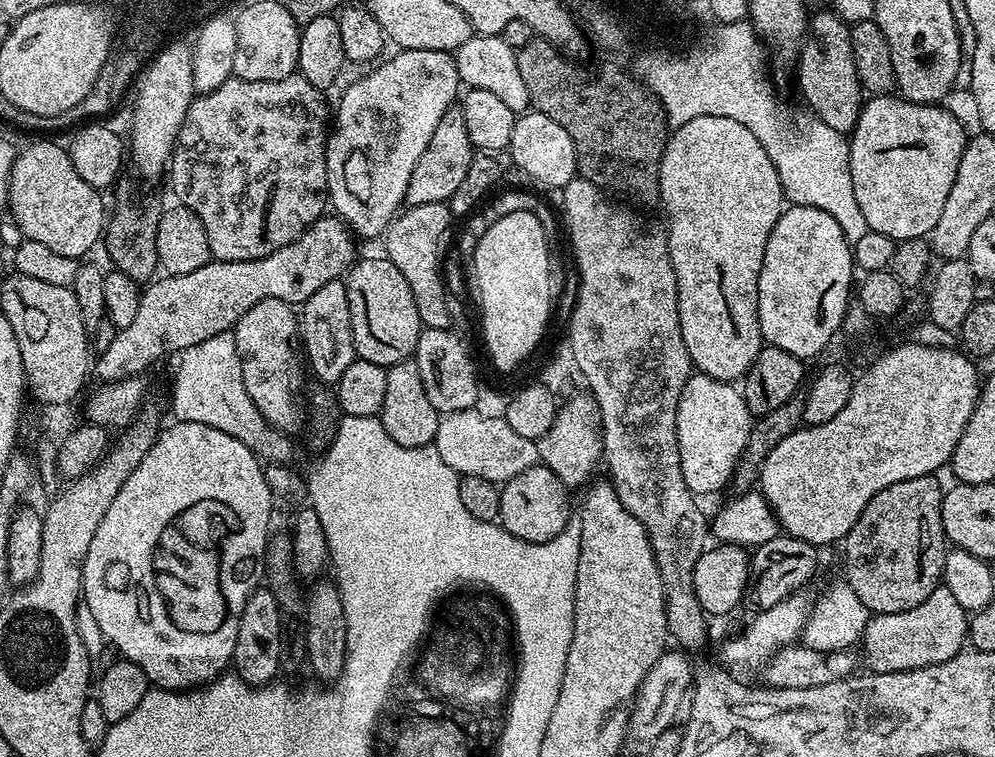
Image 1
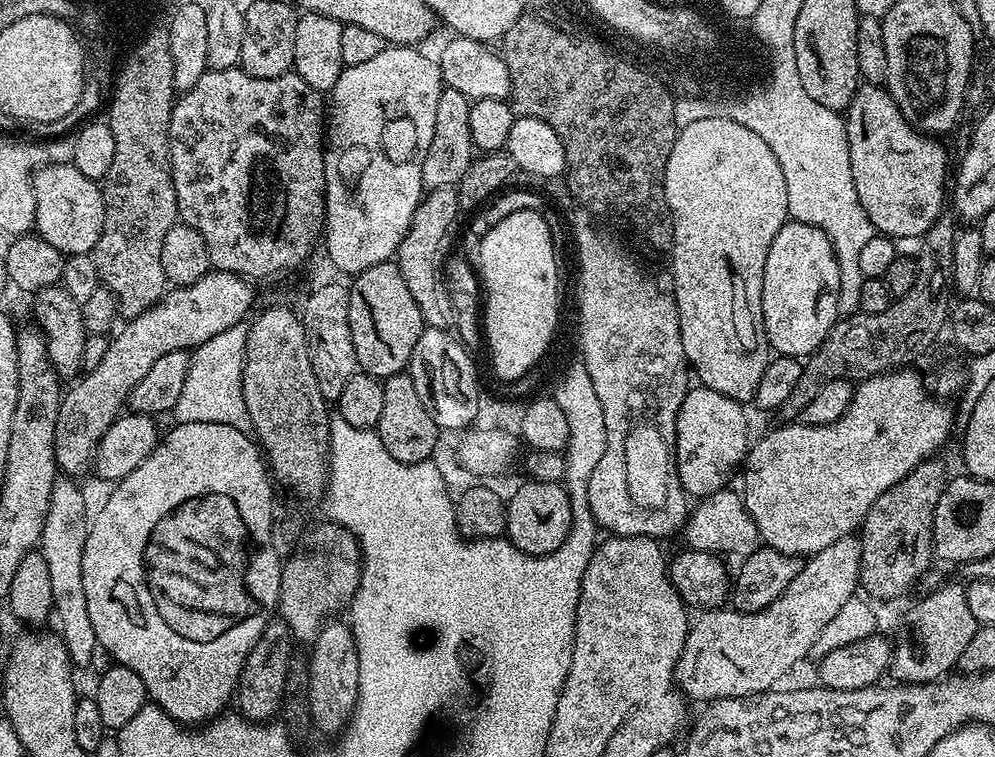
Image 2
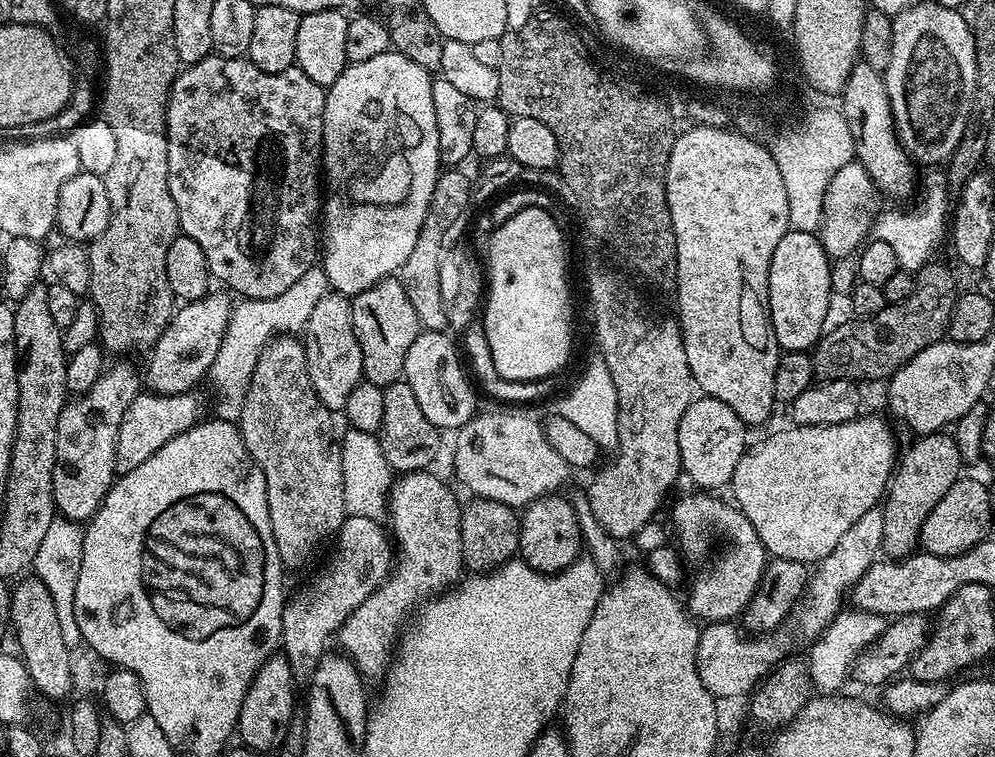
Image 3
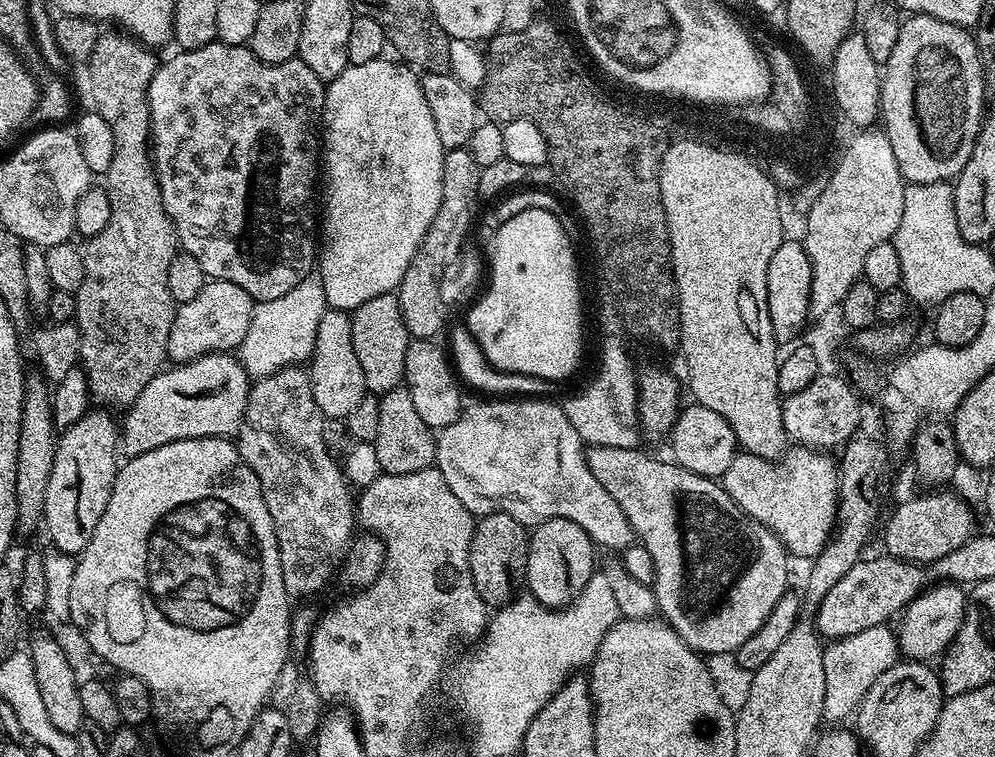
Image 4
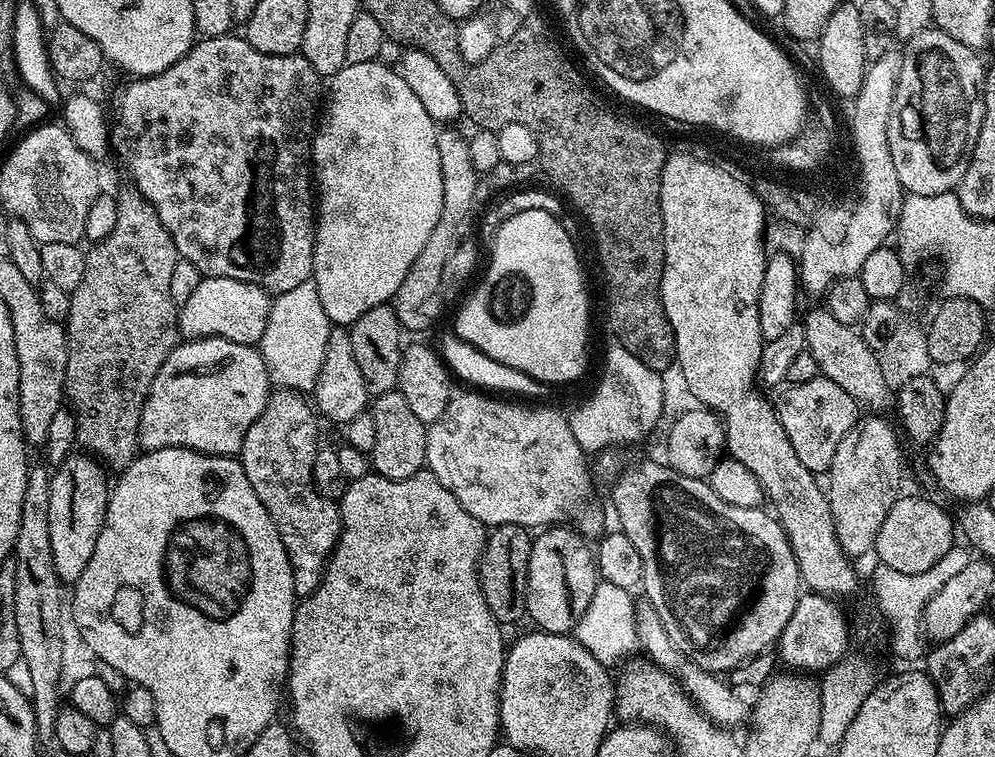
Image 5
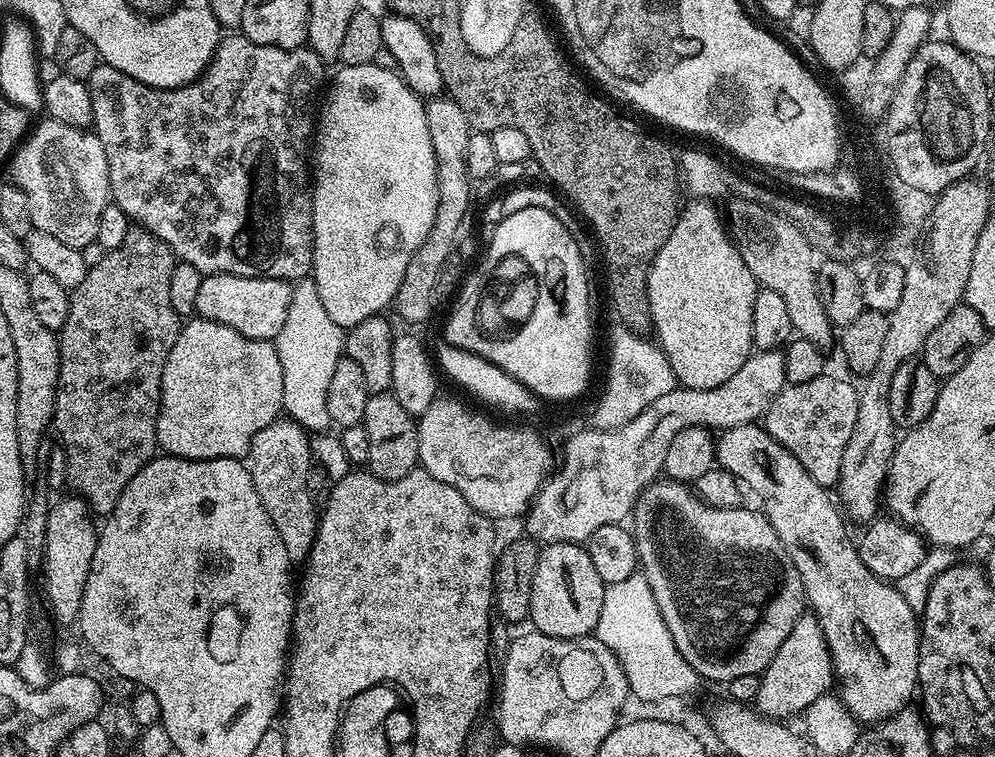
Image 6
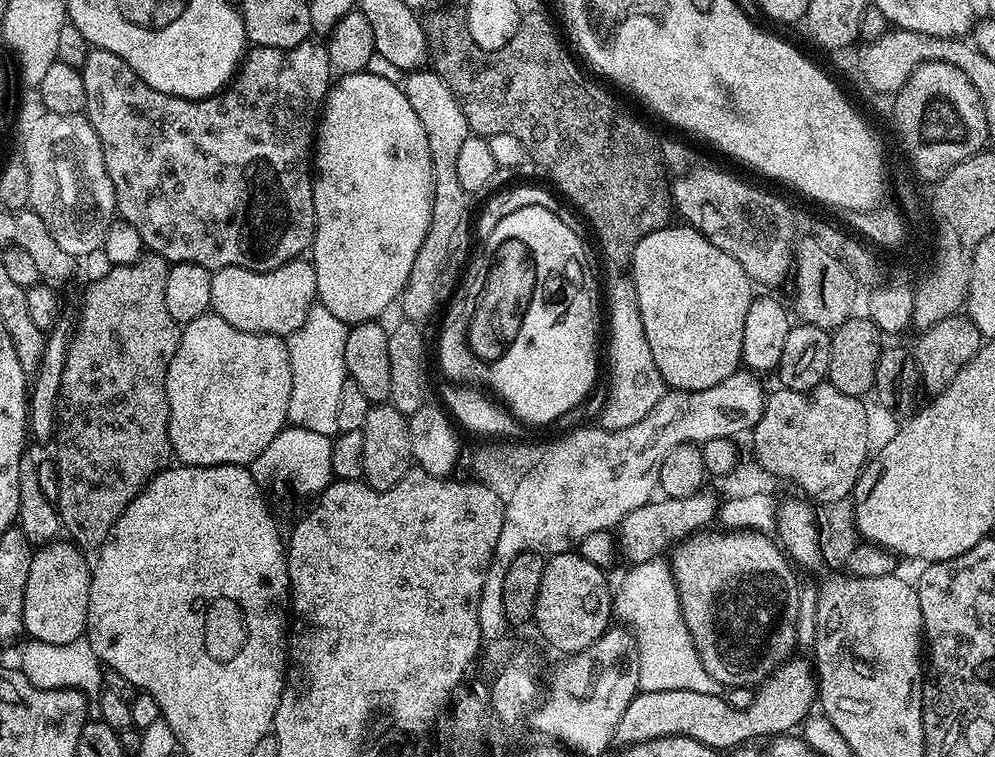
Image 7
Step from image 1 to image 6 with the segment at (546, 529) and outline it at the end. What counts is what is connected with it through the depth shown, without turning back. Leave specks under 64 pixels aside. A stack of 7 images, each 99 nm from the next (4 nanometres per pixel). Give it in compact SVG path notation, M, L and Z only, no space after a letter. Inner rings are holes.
M545 544L538 558L538 570L534 578L534 590L530 594L530 624L535 631L558 639L591 637L598 626L598 614L602 614L605 584L590 562L590 554L584 544Z

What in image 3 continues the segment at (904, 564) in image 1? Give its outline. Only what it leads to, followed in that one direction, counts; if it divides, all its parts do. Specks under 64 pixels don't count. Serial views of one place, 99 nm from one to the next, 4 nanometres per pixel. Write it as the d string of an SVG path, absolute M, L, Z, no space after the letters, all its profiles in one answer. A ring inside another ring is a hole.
M944 430L928 432L925 436L916 436L913 441L905 452L903 449L882 500L881 549L888 558L903 558L917 551L922 522L926 522L930 510L938 506L942 494L946 494L946 490L962 476L962 463L952 434Z

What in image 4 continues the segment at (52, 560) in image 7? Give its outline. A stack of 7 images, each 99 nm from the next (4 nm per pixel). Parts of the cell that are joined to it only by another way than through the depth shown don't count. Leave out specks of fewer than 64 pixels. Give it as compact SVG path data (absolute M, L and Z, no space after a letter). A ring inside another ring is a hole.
M89 410L82 418L78 418L78 422L74 422L74 426L63 429L59 433L56 442L56 453L54 454L54 462L52 463L52 473L50 474L50 482L44 491L44 514L42 524L48 527L48 536L52 539L51 547L57 552L64 552L70 557L75 557L77 554L84 551L84 547L90 542L90 538L94 538L94 530L98 526L98 521L102 518L102 510L106 510L106 502L110 502L110 494L112 487L116 481L116 473L118 471L118 459L116 460L116 452L118 456L118 424L112 421L113 413L108 410Z

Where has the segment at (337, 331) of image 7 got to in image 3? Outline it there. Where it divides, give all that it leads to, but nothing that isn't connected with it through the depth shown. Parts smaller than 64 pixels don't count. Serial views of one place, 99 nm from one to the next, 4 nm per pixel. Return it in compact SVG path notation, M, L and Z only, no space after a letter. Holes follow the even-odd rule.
M315 264L310 270L306 270L302 278L298 278L285 293L278 294L277 298L243 299L233 307L226 334L223 336L218 355L214 358L214 364L208 375L209 382L212 382L220 398L217 412L215 412L217 419L232 423L239 421L246 390L249 388L254 366L257 365L257 360L261 356L261 350L275 336L303 331L311 311L327 291L329 291L328 279L323 267Z

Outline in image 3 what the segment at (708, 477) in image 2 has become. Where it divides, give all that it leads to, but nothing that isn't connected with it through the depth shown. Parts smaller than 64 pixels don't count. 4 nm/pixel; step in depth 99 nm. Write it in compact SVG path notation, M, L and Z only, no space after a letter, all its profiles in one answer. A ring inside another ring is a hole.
M701 395L693 399L692 404L682 414L682 422L678 426L678 450L680 451L680 466L685 477L693 480L695 487L700 490L720 490L723 486L731 485L734 466L738 466L738 458L742 458L746 441L744 441L746 426L726 402L718 402L718 398Z

